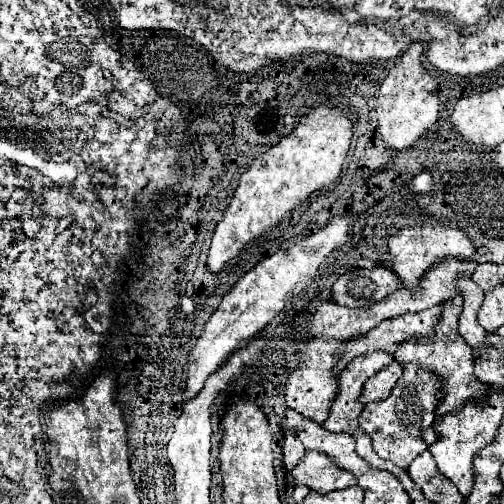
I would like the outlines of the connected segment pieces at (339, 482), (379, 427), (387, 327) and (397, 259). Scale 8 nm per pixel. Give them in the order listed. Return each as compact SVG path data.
M315 450L305 452L303 460L291 470L291 476L295 484L303 484L319 494L327 494L331 490L343 490L355 484L355 476L335 466L329 460L329 456L323 456L323 452Z
M403 368L403 376L391 390L391 396L383 402L371 402L359 416L359 430L363 430L371 442L373 450L401 468L409 464L427 450L421 432L435 422L435 400L439 400L439 380L423 368Z
M437 304L429 310L421 312L407 312L397 318L385 320L379 326L375 326L367 336L357 336L355 340L349 340L347 348L343 350L343 356L339 364L335 366L337 372L341 372L355 356L371 352L371 350L383 350L389 354L395 354L401 344L413 338L433 338L435 326L441 318L443 306Z
M427 222L427 224L417 224L417 226L407 226L399 230L397 234L391 236L389 240L389 254L391 254L391 264L393 270L399 274L401 282L405 284L407 290L417 290L421 286L421 278L425 272L439 262L447 258L459 258L467 260L467 254L473 254L475 246L467 238L467 234L459 228L453 228L449 224L439 224L439 222Z

